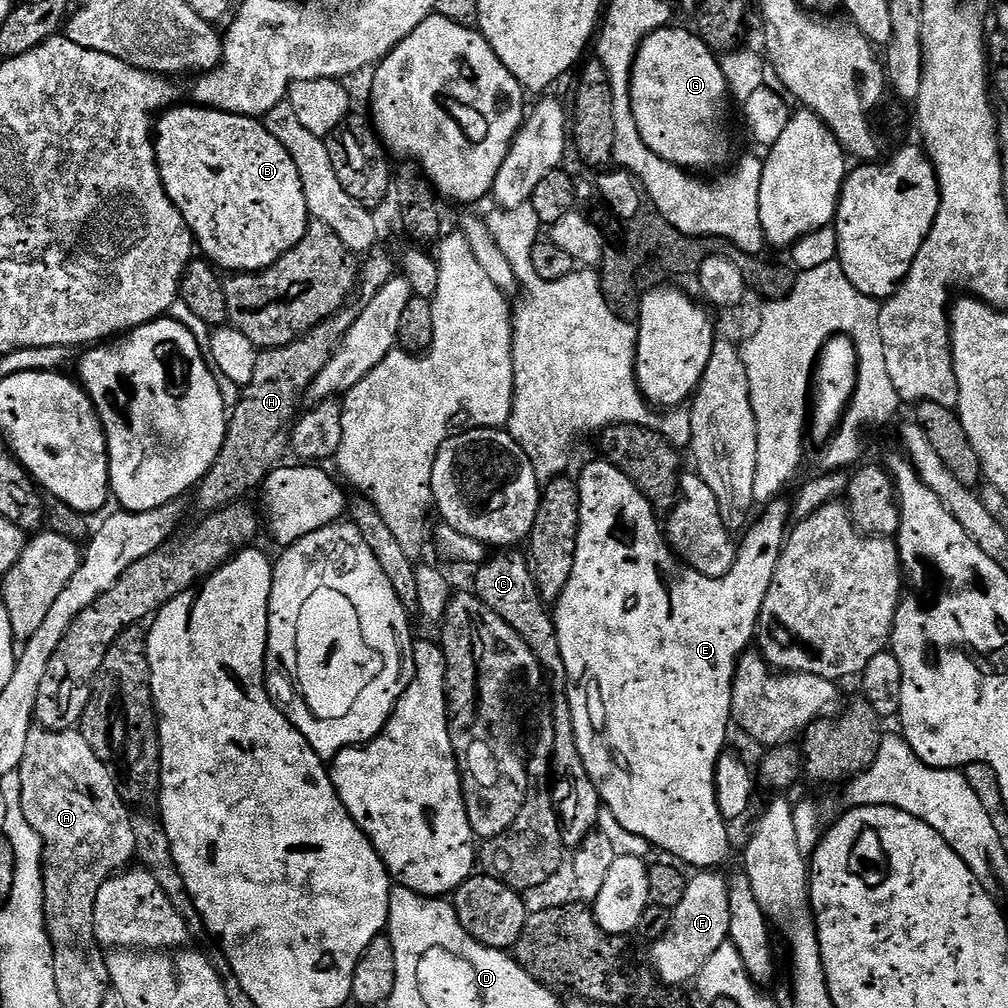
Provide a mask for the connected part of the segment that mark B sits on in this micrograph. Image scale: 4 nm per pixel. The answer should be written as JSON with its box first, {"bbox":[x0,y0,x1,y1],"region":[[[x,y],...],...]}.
{"bbox":[154,106,310,274],"region":[[[173,106],[159,117],[158,131],[154,136],[156,158],[160,166],[160,180],[164,184],[165,194],[172,199],[176,209],[181,212],[189,228],[192,229],[192,234],[199,251],[201,248],[205,252],[201,253],[217,269],[229,268],[229,273],[232,274],[264,271],[265,268],[270,267],[274,262],[278,262],[278,258],[282,258],[285,252],[296,248],[298,242],[302,242],[302,238],[308,233],[310,215],[304,200],[303,184],[299,179],[298,172],[291,158],[279,141],[267,132],[259,119],[250,116],[237,116],[234,112],[219,112],[217,108],[202,108],[199,106],[191,106],[192,108],[180,107]]]}

